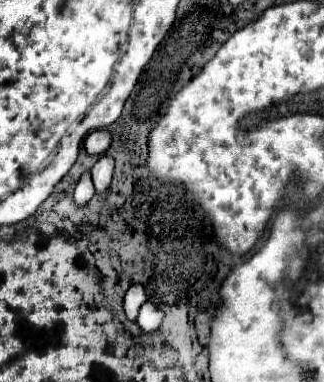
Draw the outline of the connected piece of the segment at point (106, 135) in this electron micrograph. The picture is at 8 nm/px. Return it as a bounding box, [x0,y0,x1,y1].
[85,129,111,155]

